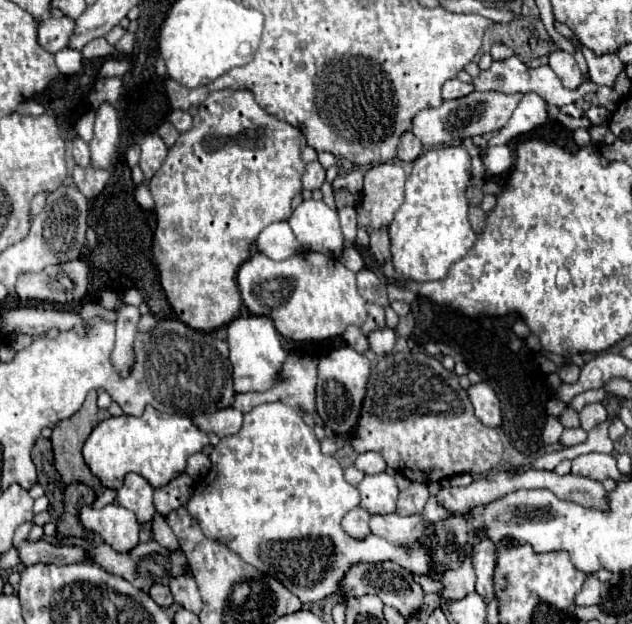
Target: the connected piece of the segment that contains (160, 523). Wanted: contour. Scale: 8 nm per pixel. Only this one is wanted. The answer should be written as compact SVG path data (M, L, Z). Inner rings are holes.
M155 514L155 516L153 516L153 528L151 528L151 532L153 532L153 538L155 538L161 546L167 546L167 550L179 548L179 542L177 542L173 530L167 526L167 522L165 522L165 518L163 518L161 514Z

